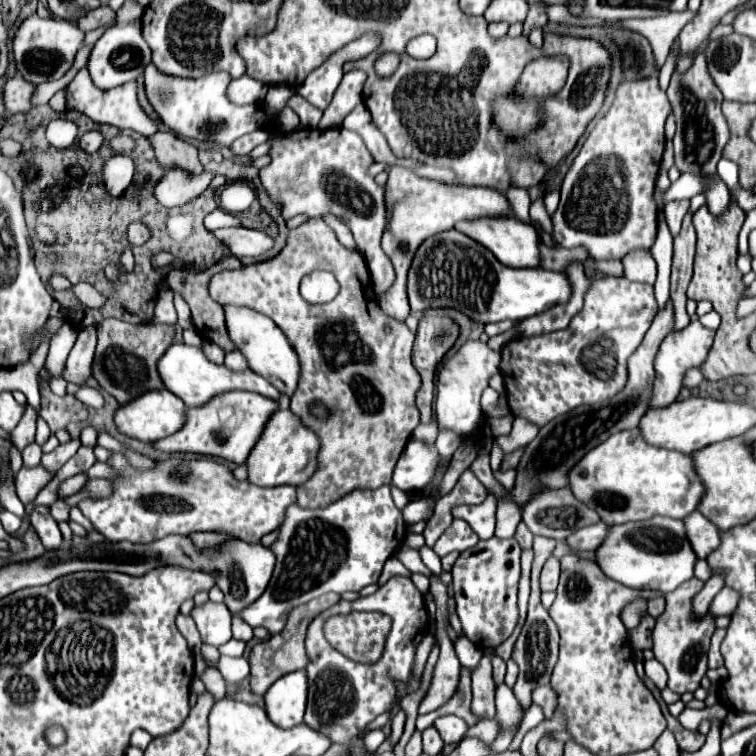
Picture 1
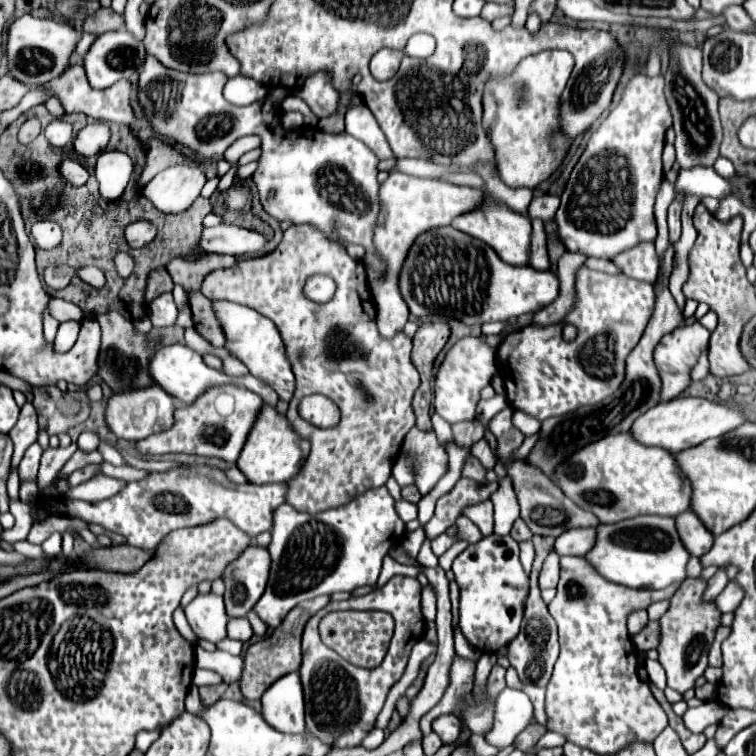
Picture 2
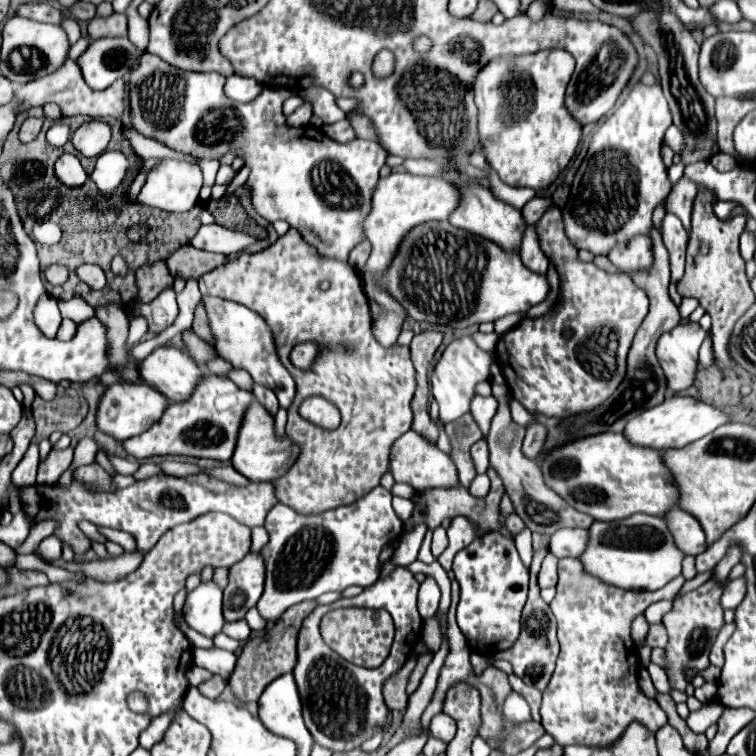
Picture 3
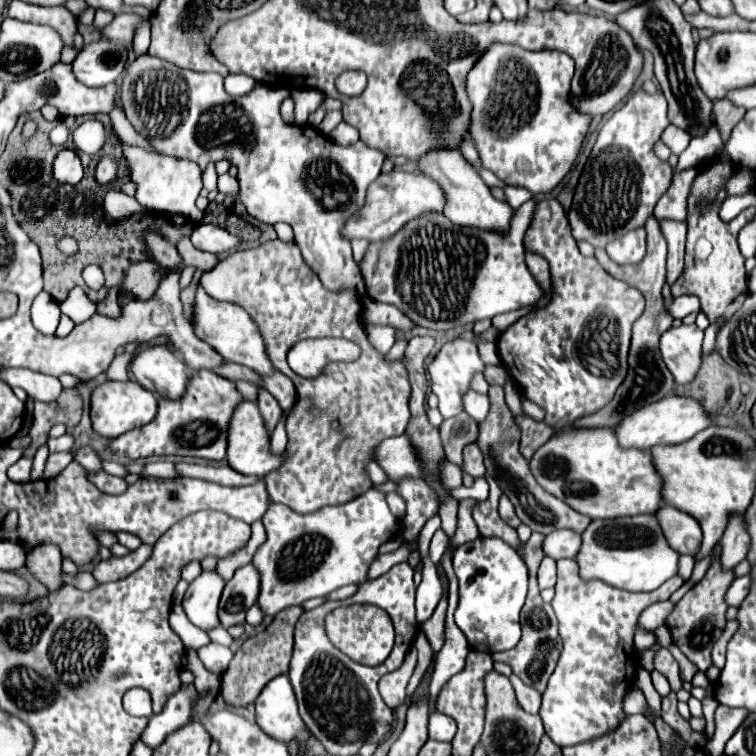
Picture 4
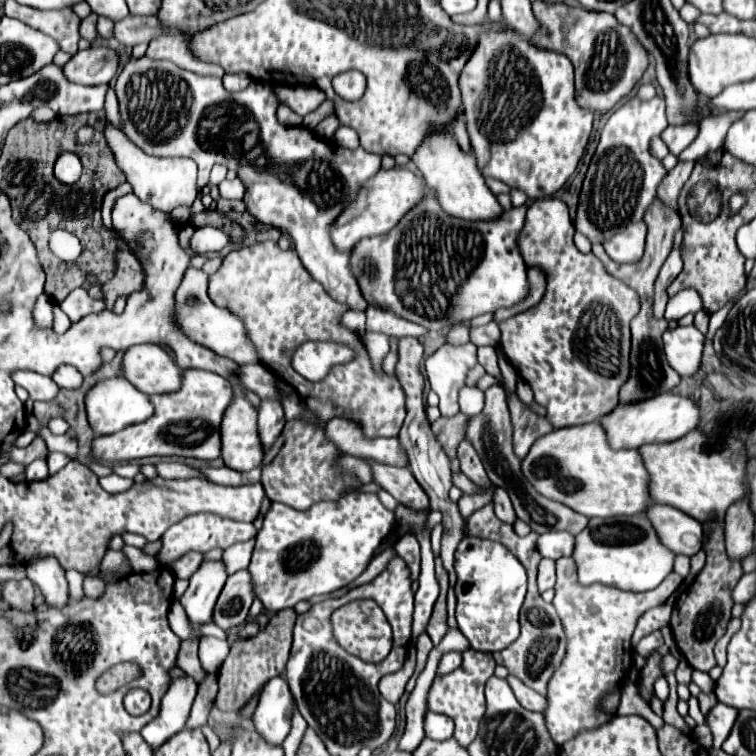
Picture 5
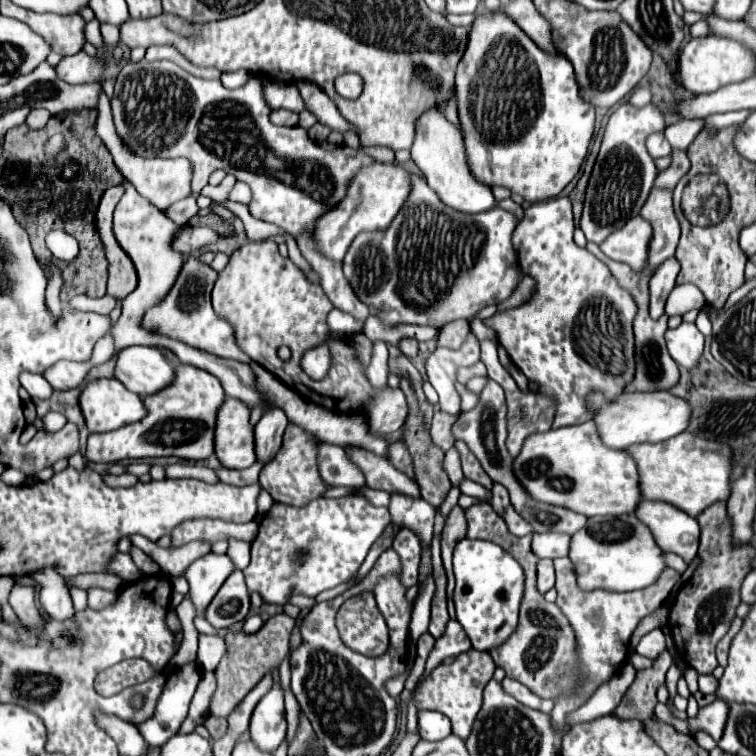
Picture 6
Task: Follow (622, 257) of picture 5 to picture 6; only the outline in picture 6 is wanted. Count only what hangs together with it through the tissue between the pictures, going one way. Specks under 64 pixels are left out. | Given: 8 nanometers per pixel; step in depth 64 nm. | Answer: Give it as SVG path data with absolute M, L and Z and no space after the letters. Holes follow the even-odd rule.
M636 216L634 220L628 220L618 232L612 232L600 244L600 250L612 260L628 264L634 268L634 272L642 272L642 268L646 268L650 234L650 222L642 216Z

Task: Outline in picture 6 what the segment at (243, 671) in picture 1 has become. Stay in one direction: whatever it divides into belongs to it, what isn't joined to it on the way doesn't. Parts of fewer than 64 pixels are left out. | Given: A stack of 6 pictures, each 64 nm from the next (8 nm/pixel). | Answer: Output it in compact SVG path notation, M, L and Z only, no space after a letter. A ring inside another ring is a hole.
M198 636L198 664L204 672L212 672L216 664L222 660L226 652L226 644L222 636Z

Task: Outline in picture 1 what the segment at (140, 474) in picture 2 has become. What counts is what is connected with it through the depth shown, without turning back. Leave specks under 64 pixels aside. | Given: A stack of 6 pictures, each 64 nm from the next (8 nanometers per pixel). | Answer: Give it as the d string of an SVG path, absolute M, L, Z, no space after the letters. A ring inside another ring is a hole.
M96 462L90 470L88 470L90 478L108 478L114 476L114 472L110 472L110 466L106 462Z

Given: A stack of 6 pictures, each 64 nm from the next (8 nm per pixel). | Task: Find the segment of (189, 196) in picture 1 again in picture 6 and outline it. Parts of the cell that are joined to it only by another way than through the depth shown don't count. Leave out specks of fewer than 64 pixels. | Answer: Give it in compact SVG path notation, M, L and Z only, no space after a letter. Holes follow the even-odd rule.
M100 90L98 96L98 118L96 118L96 134L102 138L102 142L106 144L106 148L110 150L110 154L114 156L114 162L118 166L118 170L134 184L134 188L138 190L140 196L144 196L146 200L150 200L156 208L164 210L170 204L188 198L190 196L190 178L192 178L192 170L190 170L190 162L184 158L176 158L176 160L164 160L164 158L140 158L134 156L124 142L120 140L120 136L114 130L114 122L112 122L112 112L110 112L110 100L104 94L104 90Z

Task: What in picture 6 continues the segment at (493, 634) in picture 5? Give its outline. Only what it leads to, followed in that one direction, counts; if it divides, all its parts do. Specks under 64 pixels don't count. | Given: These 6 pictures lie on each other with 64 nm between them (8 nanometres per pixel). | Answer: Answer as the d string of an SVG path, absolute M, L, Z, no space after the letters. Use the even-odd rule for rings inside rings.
M464 538L454 548L454 576L456 576L454 590L456 620L466 630L472 648L476 650L496 648L514 632L518 624L518 608L524 590L524 572L520 564L494 542Z

